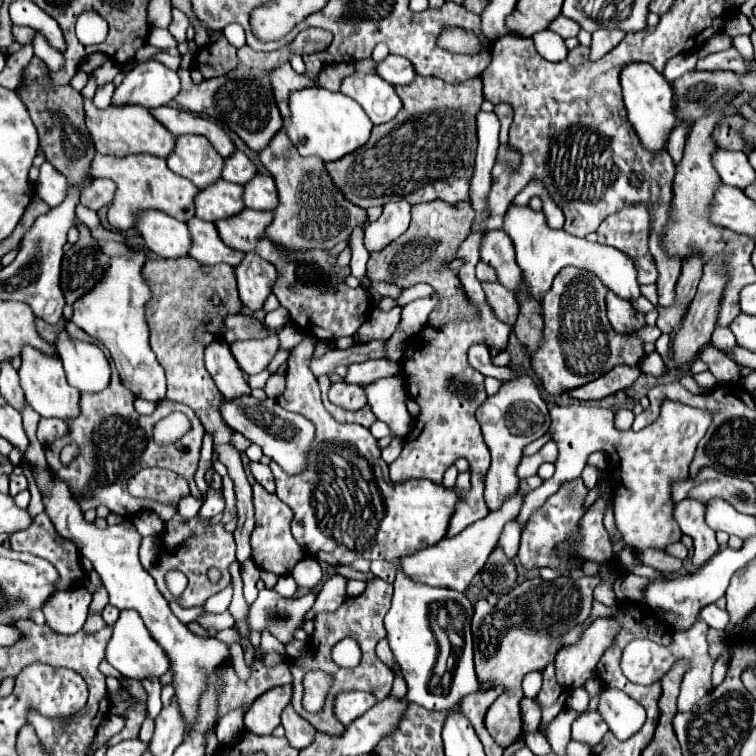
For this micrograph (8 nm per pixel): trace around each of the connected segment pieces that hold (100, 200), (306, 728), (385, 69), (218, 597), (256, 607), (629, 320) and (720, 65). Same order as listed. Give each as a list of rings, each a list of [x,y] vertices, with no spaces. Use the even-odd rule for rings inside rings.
[[[92,180],[86,188],[80,192],[80,202],[90,210],[100,210],[102,206],[108,206],[112,202],[116,186],[112,180]]]
[[[290,704],[282,712],[282,726],[286,730],[288,742],[298,750],[306,748],[314,740],[314,734],[316,734],[314,726],[308,720],[304,720]]]
[[[386,56],[382,62],[374,62],[374,72],[390,82],[390,84],[410,84],[416,76],[416,70],[412,68],[410,60],[404,60],[402,56]]]
[[[230,582],[224,590],[220,590],[220,594],[214,594],[212,600],[208,600],[208,602],[204,604],[204,610],[206,610],[206,612],[212,612],[212,614],[224,612],[224,610],[228,610],[230,600],[232,600],[232,582]]]
[[[260,590],[256,602],[250,606],[250,630],[262,632],[268,628],[280,642],[290,642],[294,630],[302,626],[302,618],[312,608],[316,596],[316,592],[310,592],[302,598],[284,598],[274,590]]]
[[[615,294],[606,295],[606,306],[608,306],[608,320],[616,332],[636,332],[646,326],[646,314],[636,312],[632,304],[624,301]]]
[[[730,46],[724,52],[716,52],[716,54],[708,54],[704,58],[698,60],[696,70],[732,70],[732,72],[746,72],[746,64],[740,58],[738,50],[734,46]]]

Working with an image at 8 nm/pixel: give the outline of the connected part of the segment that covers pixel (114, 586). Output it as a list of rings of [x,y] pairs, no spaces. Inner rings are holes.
[[[58,480],[50,482],[50,488],[44,498],[44,510],[50,516],[50,520],[56,526],[56,532],[62,534],[66,540],[74,542],[76,548],[84,558],[88,558],[102,578],[108,594],[110,594],[110,604],[124,610],[124,608],[134,608],[140,612],[148,632],[154,636],[154,640],[164,648],[168,660],[170,660],[170,670],[174,674],[172,686],[176,690],[174,700],[180,706],[182,720],[186,724],[186,732],[194,730],[194,724],[198,720],[198,706],[200,698],[208,688],[208,676],[218,668],[218,664],[230,654],[230,644],[218,640],[218,638],[202,638],[196,636],[182,624],[172,610],[168,608],[168,602],[164,596],[158,592],[154,578],[142,568],[138,560],[138,546],[142,536],[136,532],[136,528],[128,524],[116,524],[100,530],[96,524],[88,524],[80,512],[80,506],[76,504],[74,496],[70,494],[68,486],[58,484]]]

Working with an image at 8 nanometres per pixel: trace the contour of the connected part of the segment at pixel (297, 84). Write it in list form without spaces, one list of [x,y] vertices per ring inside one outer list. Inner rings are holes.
[[[282,64],[274,70],[270,70],[270,82],[272,82],[272,92],[274,100],[278,104],[278,110],[282,118],[286,120],[288,116],[288,94],[300,88],[308,86],[308,80],[304,80],[302,74],[296,74],[290,64]]]

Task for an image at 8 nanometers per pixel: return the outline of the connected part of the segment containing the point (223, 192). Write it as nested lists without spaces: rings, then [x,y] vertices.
[[[220,178],[216,180],[216,184],[210,184],[208,188],[196,194],[194,198],[196,216],[208,222],[230,218],[244,208],[244,202],[240,202],[240,194],[242,194],[240,184],[232,184]]]

